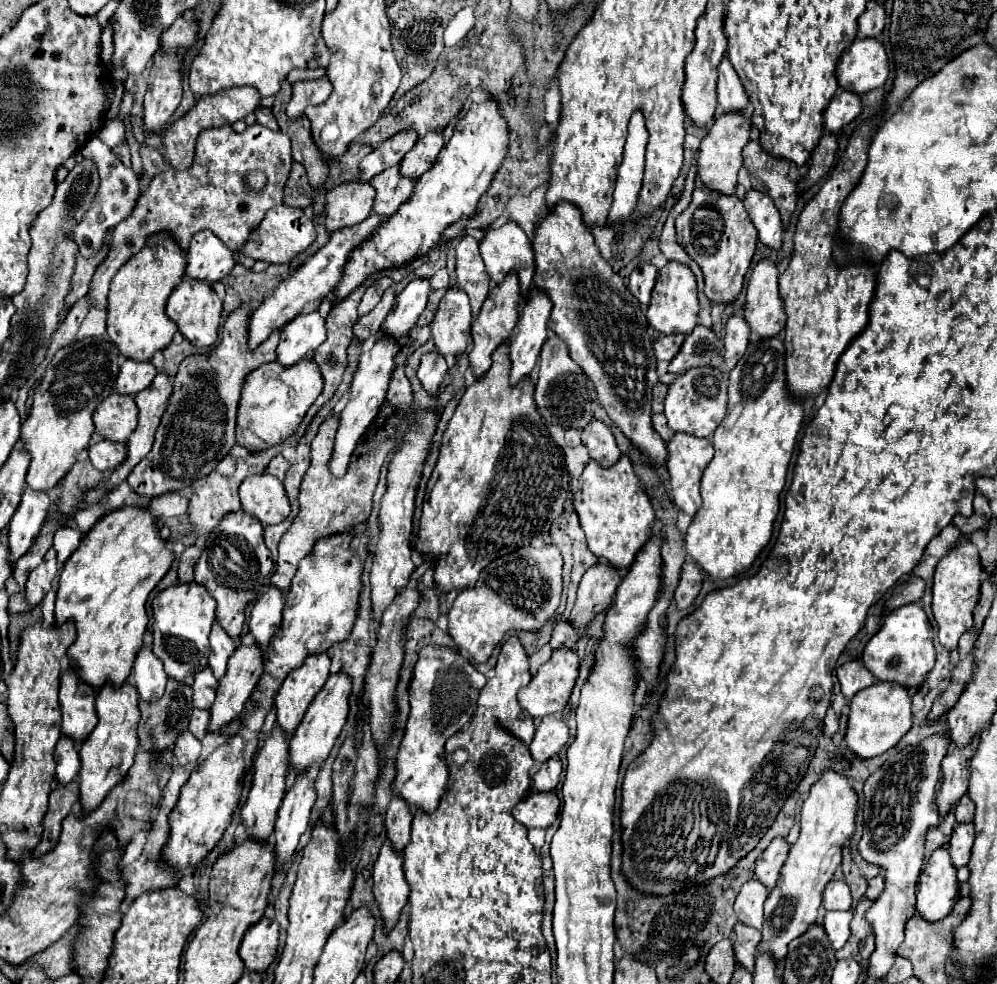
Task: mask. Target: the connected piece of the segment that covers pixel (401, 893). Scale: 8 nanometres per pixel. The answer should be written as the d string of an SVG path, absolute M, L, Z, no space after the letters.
M386 839L372 871L374 895L380 905L380 913L386 921L386 929L392 929L396 925L398 915L402 907L408 903L410 895L410 885L404 877L402 863L404 863L402 853L396 851L390 839Z

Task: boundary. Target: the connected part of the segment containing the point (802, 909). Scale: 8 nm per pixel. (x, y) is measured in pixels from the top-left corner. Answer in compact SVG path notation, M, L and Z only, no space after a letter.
M824 769L802 805L800 837L792 845L790 855L780 871L778 883L770 891L764 905L766 917L758 949L770 951L776 961L782 961L786 957L788 943L816 921L818 907L822 905L822 893L842 863L842 847L856 831L856 811L858 795L850 781L834 769Z

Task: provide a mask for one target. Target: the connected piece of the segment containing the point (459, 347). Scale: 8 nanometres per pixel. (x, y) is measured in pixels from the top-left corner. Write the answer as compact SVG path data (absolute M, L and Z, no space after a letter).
M450 289L434 315L432 337L440 355L462 355L472 343L472 315L468 295L460 289Z

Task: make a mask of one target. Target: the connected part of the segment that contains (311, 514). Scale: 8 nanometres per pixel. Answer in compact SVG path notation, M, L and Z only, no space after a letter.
M330 413L330 417L320 425L318 435L312 441L312 453L310 453L312 463L310 463L308 475L304 477L304 481L300 485L300 513L294 519L292 527L282 535L280 545L278 545L280 555L276 561L274 575L272 575L272 583L284 591L290 587L290 581L298 569L300 559L312 551L314 541L318 537L348 531L354 525L364 523L370 517L372 495L378 485L380 467L385 461L386 454L391 450L392 441L397 441L395 438L386 438L384 434L375 434L375 429L367 429L356 446L352 461L346 469L346 475L334 477L332 471L328 471L328 463L330 463L332 451L334 451L334 437L336 437L338 421L340 421L340 415Z

